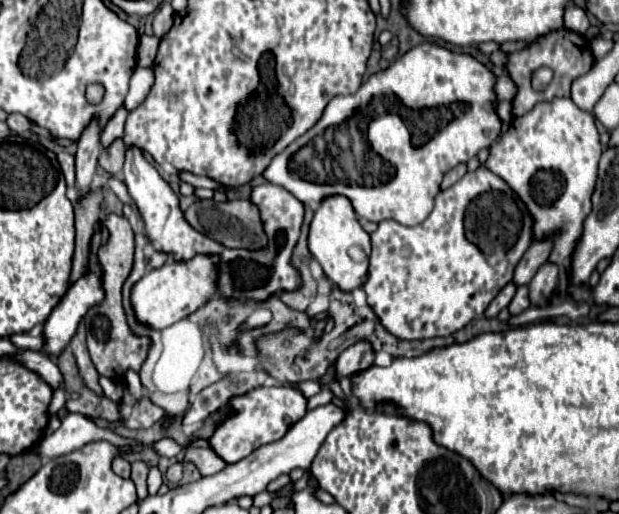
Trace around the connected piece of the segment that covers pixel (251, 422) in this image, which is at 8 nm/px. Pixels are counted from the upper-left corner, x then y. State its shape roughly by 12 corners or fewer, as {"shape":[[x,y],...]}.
{"shape":[[291,385],[233,397],[209,443],[227,463],[281,439],[307,413]]}

